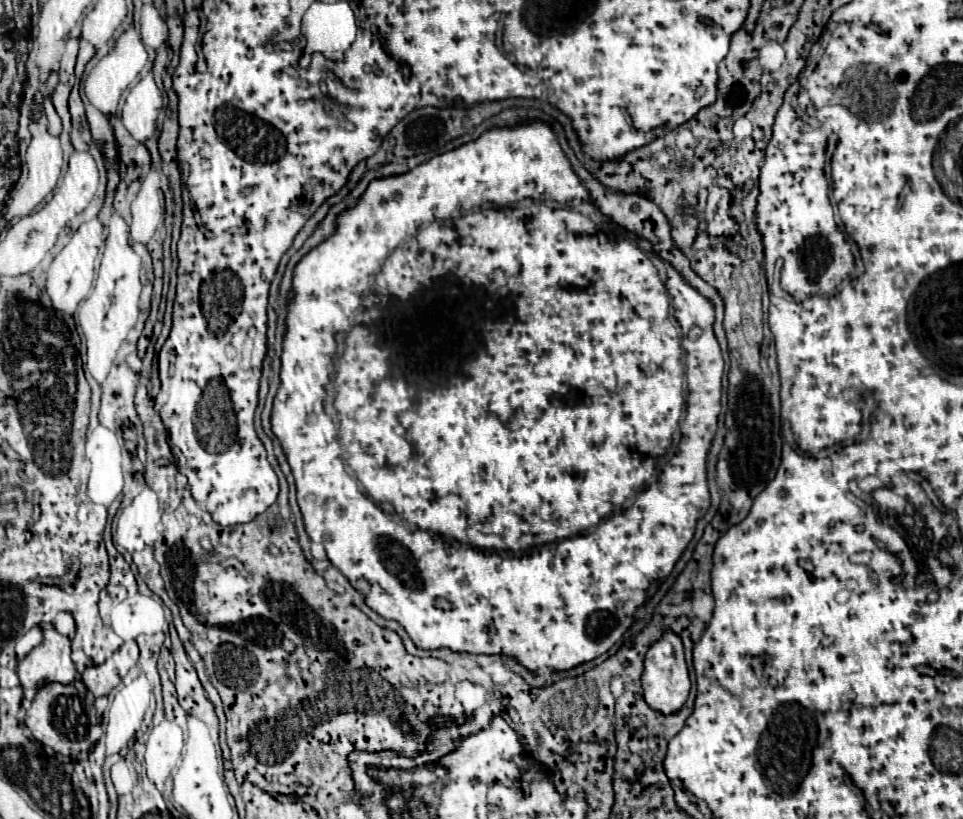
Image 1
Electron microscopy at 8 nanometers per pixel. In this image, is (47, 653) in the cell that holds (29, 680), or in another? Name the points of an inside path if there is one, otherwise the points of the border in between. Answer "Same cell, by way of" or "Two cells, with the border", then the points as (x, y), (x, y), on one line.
Same cell, by way of (43, 667)

